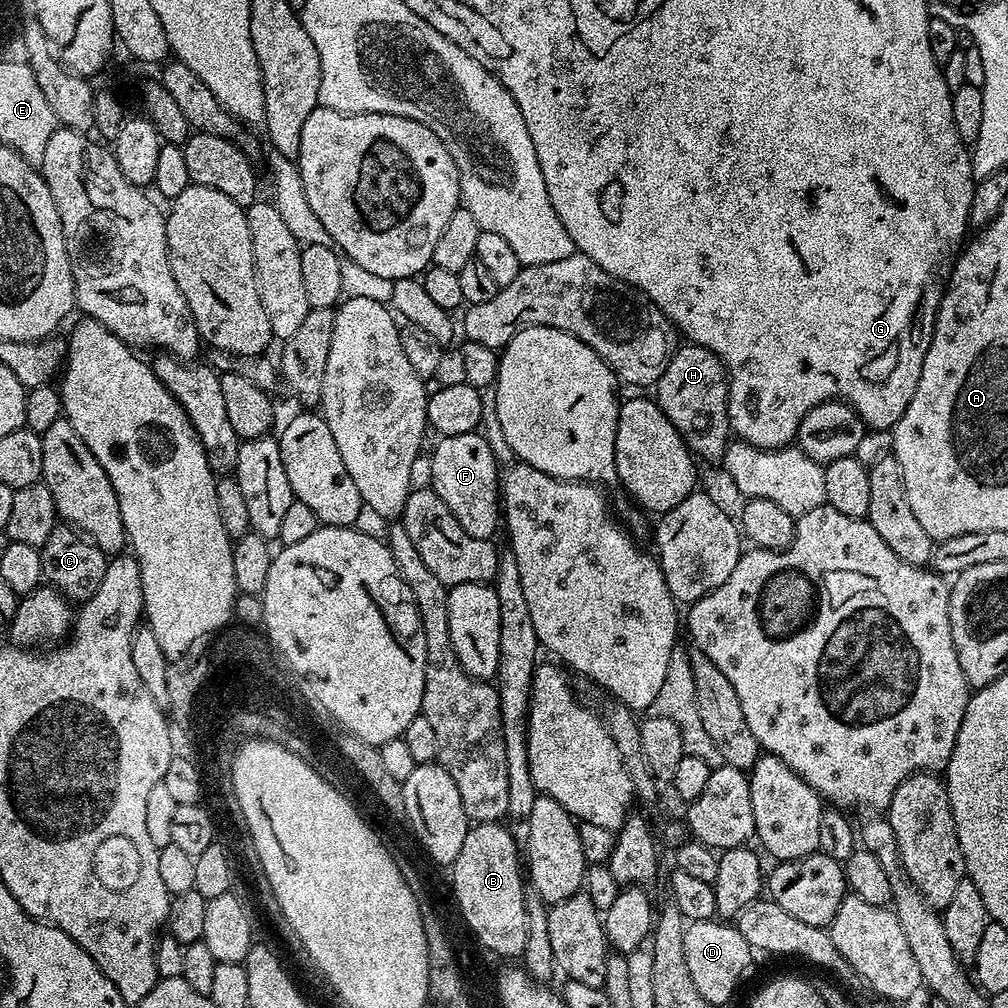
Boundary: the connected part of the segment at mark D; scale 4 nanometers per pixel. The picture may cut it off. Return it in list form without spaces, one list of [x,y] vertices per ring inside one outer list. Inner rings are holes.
[[[716,918],[691,921],[684,930],[684,949],[686,967],[690,970],[690,978],[694,978],[694,986],[698,986],[698,994],[713,1006],[726,1003],[735,994],[754,955],[754,949],[736,926]]]

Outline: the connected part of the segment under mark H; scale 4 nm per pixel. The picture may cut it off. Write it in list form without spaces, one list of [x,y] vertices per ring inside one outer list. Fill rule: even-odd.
[[[681,343],[676,353],[668,359],[666,370],[662,370],[662,378],[658,378],[654,386],[654,399],[656,405],[662,410],[662,414],[670,418],[670,422],[692,451],[693,457],[701,461],[702,459],[709,460],[710,463],[716,465],[723,461],[724,452],[730,443],[730,429],[728,426],[728,371],[724,369],[724,363],[720,357],[697,344]]]

